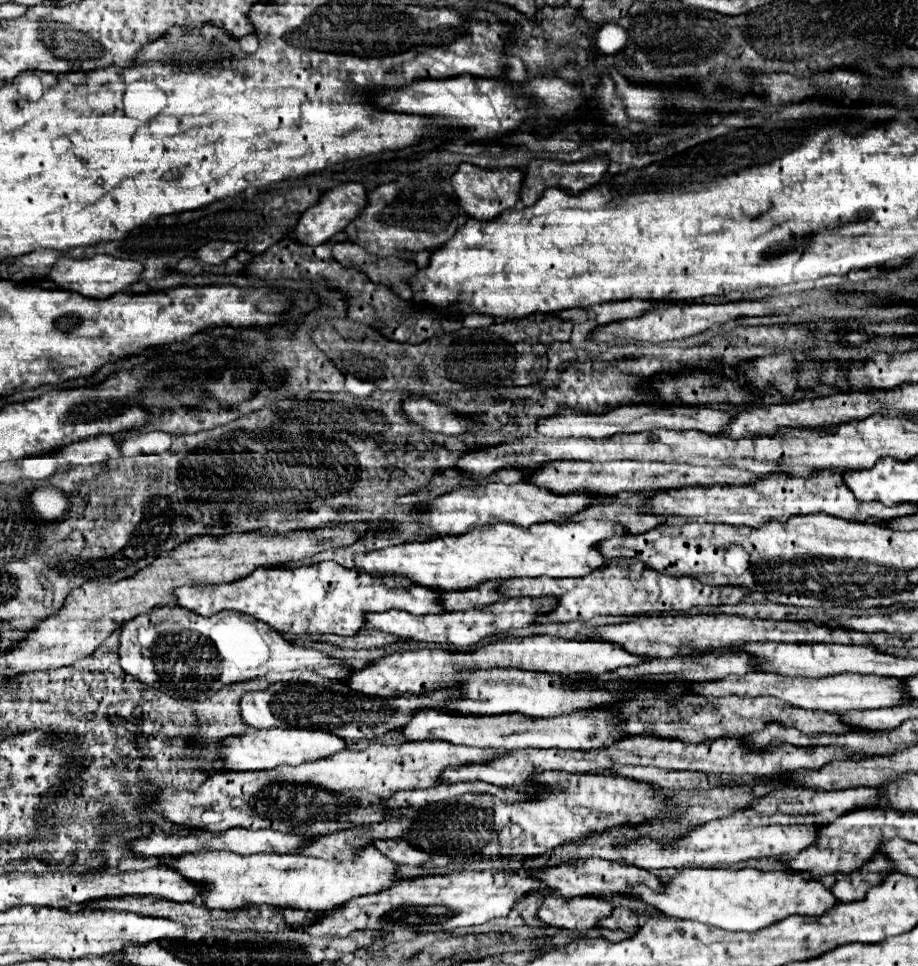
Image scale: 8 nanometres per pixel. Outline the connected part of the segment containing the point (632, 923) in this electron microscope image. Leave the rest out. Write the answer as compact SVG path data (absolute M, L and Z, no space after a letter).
M616 908L610 918L604 918L600 922L600 926L608 928L608 930L622 930L622 932L628 932L628 934L636 934L638 928L640 928L638 914L632 912L630 908Z

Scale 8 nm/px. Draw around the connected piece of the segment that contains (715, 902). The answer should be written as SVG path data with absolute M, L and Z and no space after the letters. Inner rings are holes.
M722 868L682 870L682 874L672 884L666 884L660 892L652 892L648 886L638 886L638 888L632 888L632 896L644 900L646 904L656 906L666 916L696 920L696 922L704 922L704 924L718 926L724 930L744 930L744 932L762 930L762 928L766 928L778 920L792 916L792 914L822 916L830 908L834 908L834 904L838 904L836 896L828 888L824 888L818 880L812 880L812 878L806 880L798 872L784 872L784 870L762 872L762 870L752 870L752 868L746 868L746 870L722 870Z

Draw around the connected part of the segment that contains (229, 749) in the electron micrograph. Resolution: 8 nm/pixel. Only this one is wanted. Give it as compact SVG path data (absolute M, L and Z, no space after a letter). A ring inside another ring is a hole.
M270 728L270 730L248 730L244 736L230 738L222 746L222 758L226 760L228 770L268 770L282 764L298 766L306 760L318 760L322 756L332 756L348 748L346 742L326 730L304 730L304 728Z

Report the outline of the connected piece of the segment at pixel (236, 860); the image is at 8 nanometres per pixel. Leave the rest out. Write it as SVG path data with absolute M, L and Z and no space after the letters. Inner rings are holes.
M374 846L364 848L356 860L338 862L338 860L320 860L320 858L308 858L302 854L252 854L242 856L234 852L198 852L198 854L186 854L180 858L172 858L166 862L170 868L178 870L182 876L200 882L204 886L202 890L202 902L208 908L222 908L222 910L238 910L254 904L270 904L278 908L298 908L298 910L314 910L314 912L328 912L334 908L344 906L350 898L366 896L366 894L378 894L398 882L398 864L386 858L382 852L378 852Z

